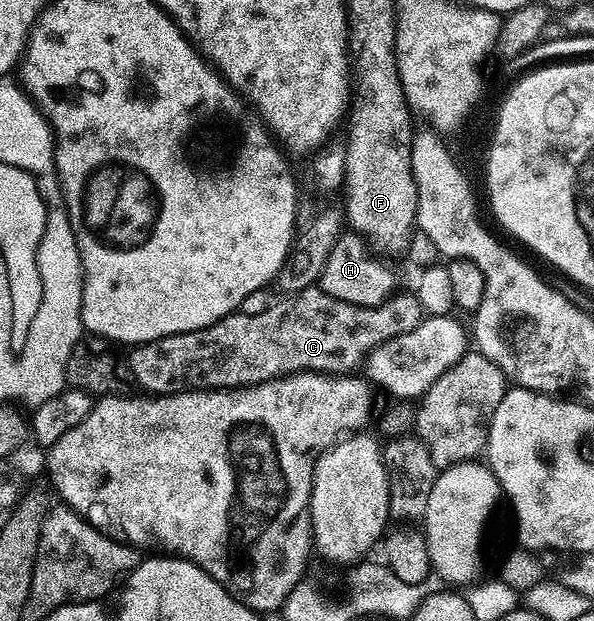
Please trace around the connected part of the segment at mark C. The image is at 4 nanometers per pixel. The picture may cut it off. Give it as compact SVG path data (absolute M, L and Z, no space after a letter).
M320 286L305 288L299 292L287 295L286 300L278 300L275 304L267 306L263 312L246 312L247 310L235 310L229 316L220 318L216 322L212 322L208 326L204 326L200 330L192 330L191 332L181 332L180 334L172 334L165 336L159 340L153 340L147 344L140 344L129 349L130 352L130 372L134 375L134 380L139 384L141 391L146 394L156 396L170 396L174 392L184 392L187 390L225 390L228 388L249 388L252 384L263 384L269 380L279 380L282 376L294 376L297 372L320 372L323 374L354 374L365 365L367 356L377 350L381 344L388 342L392 338L396 338L400 334L408 334L408 330L412 330L424 318L424 313L417 295L401 296L395 294L389 300L385 300L380 306L356 306L352 302L344 302L340 298L332 298L332 294L328 294Z

